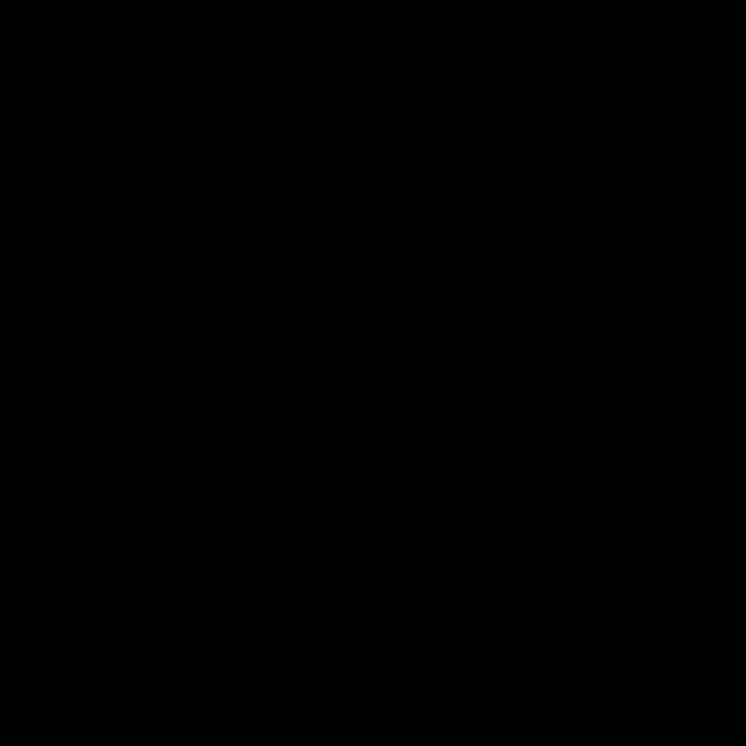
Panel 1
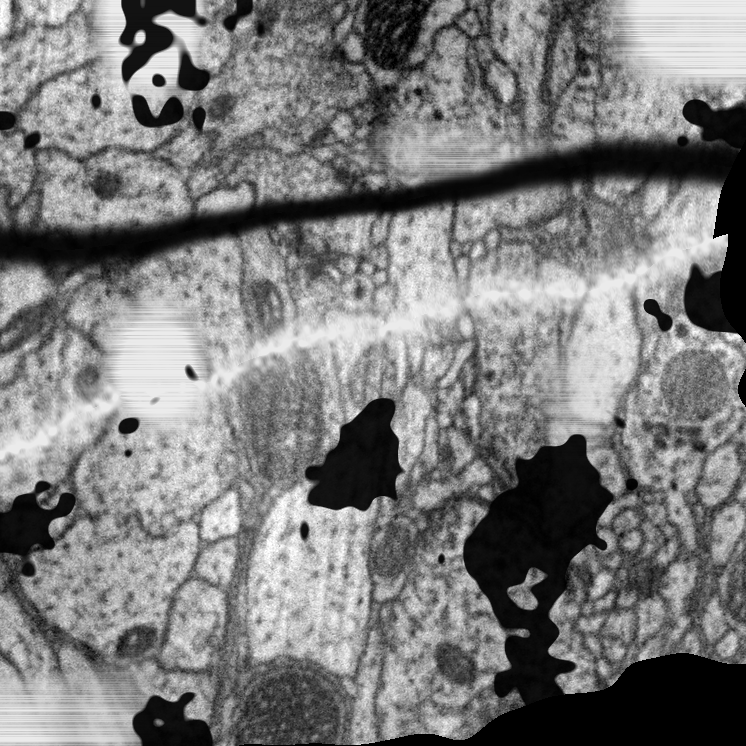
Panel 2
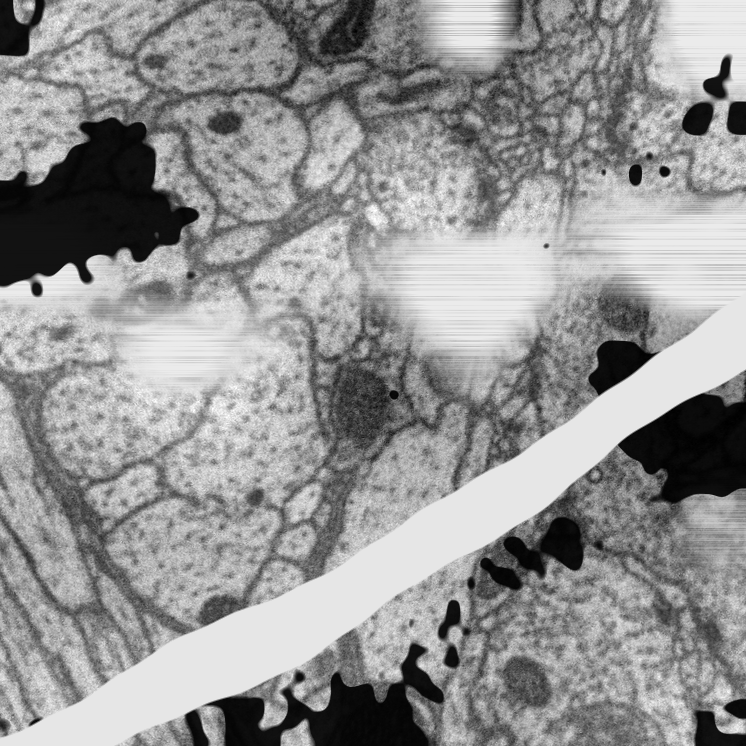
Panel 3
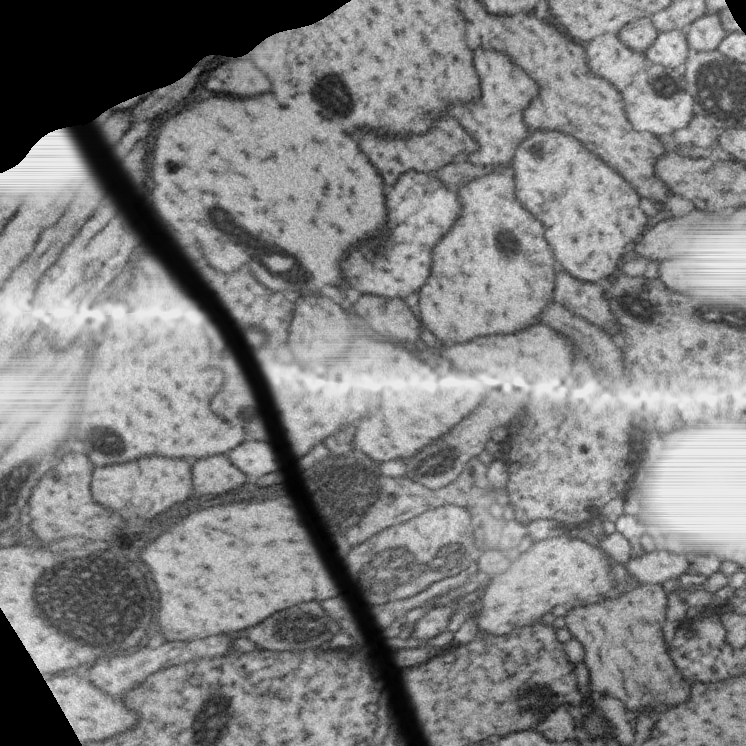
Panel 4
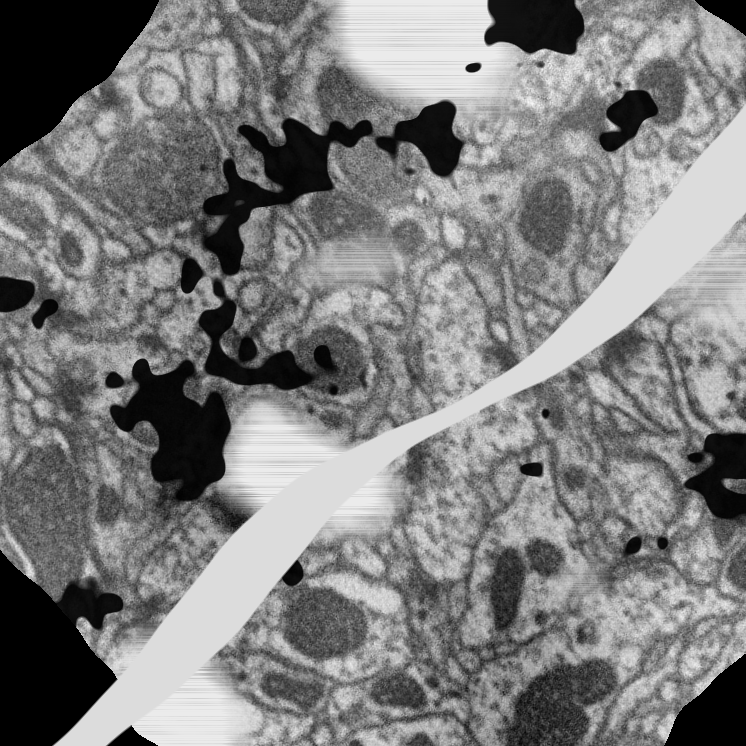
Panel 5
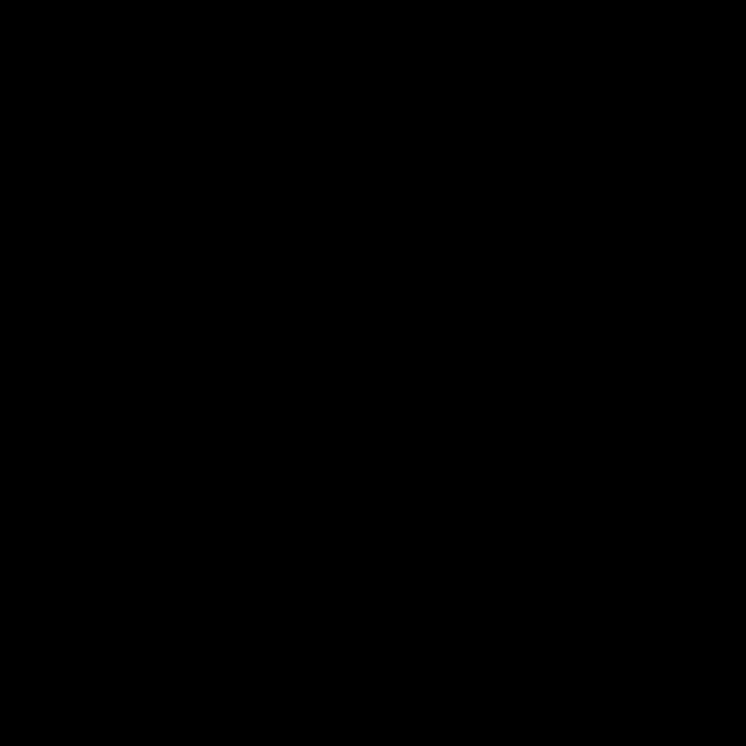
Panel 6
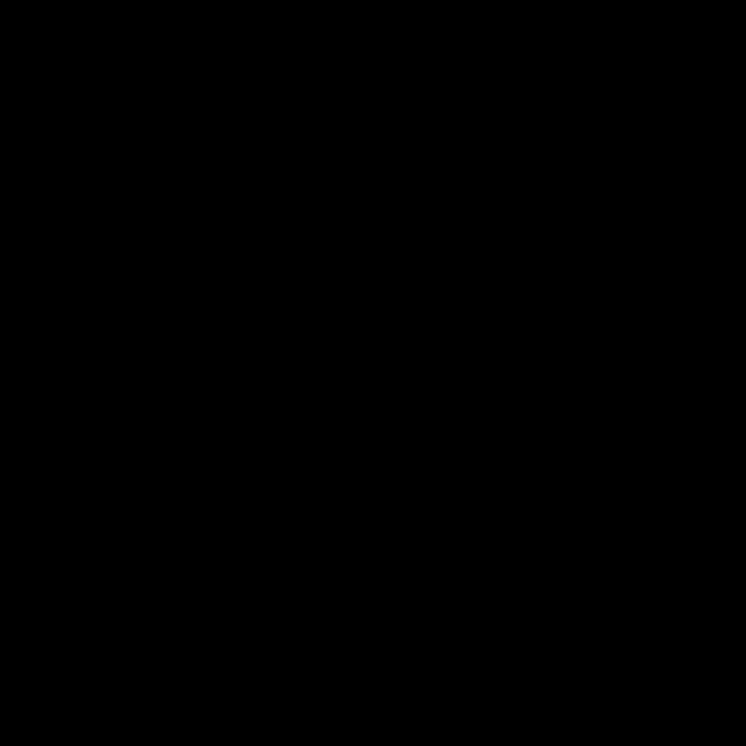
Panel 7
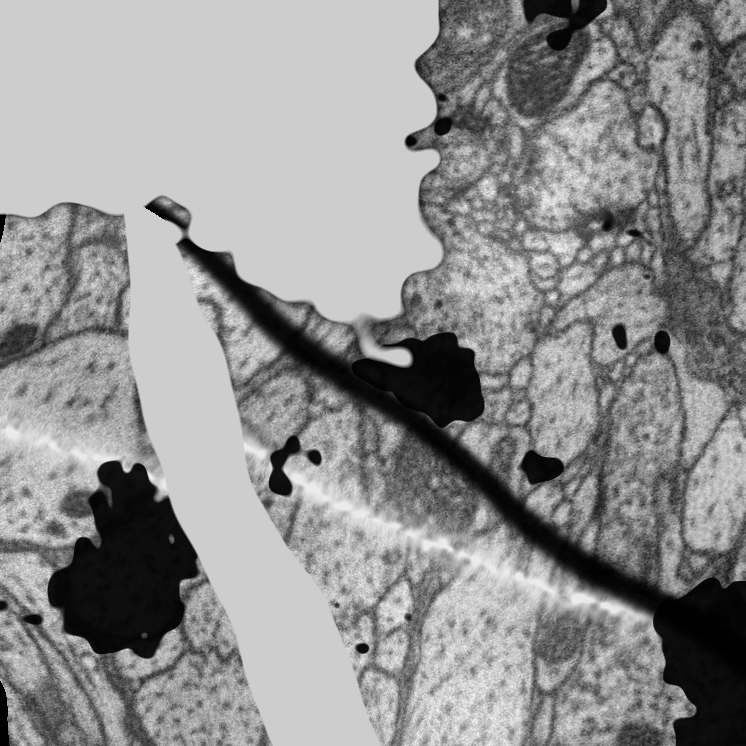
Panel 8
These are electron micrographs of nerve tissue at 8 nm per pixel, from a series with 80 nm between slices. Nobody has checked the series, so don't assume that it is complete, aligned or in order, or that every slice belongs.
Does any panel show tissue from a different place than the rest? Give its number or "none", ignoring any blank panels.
5

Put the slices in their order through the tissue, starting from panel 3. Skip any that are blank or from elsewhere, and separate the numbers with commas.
3, 4, 2, 8

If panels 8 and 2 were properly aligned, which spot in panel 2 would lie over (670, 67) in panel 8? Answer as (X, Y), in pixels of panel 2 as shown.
(510, 27)

